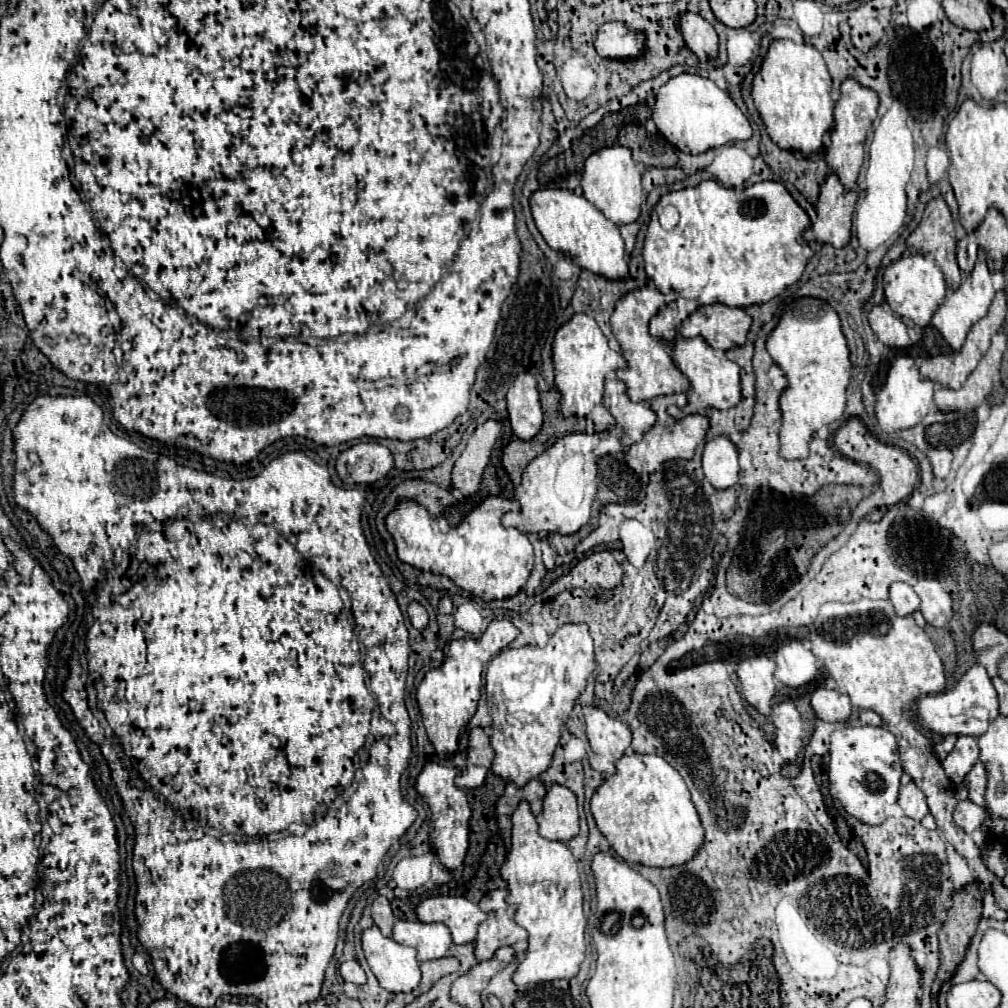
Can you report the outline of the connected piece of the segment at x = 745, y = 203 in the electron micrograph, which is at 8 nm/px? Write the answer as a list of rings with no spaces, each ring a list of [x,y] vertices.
[[[708,179],[696,187],[664,195],[658,201],[658,207],[660,205],[674,205],[680,211],[680,223],[674,229],[664,231],[656,213],[652,213],[642,249],[646,275],[654,281],[660,293],[676,291],[682,299],[694,301],[696,305],[722,303],[728,307],[748,307],[766,303],[780,295],[788,285],[794,285],[814,255],[808,243],[802,240],[804,229],[810,225],[810,217],[780,181],[760,181],[736,191]]]

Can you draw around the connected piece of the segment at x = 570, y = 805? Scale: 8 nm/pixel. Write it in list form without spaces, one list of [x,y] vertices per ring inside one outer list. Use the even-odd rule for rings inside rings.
[[[552,785],[544,797],[544,811],[538,817],[540,835],[546,839],[568,843],[578,835],[578,803],[576,795],[564,785]]]

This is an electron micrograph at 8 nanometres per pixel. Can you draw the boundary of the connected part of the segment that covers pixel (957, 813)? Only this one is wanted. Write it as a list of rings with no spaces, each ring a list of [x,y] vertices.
[[[960,801],[954,809],[954,821],[966,833],[972,833],[974,829],[982,827],[982,823],[986,821],[986,813],[982,807],[978,807],[972,801]]]

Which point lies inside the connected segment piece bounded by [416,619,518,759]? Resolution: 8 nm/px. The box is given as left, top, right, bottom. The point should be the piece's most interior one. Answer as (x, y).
(448, 696)

